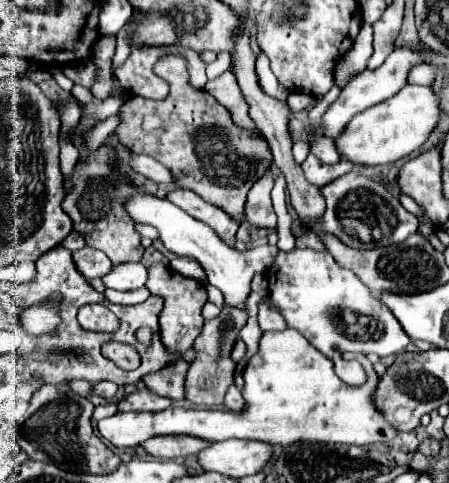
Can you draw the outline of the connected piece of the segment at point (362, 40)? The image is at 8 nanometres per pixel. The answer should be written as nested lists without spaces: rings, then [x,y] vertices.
[[[361,23],[361,31],[359,31],[357,39],[353,41],[353,47],[337,63],[337,69],[335,69],[335,85],[337,87],[345,89],[345,85],[351,81],[351,77],[355,77],[357,73],[361,73],[367,67],[367,59],[373,53],[371,41],[373,41],[371,25]]]

